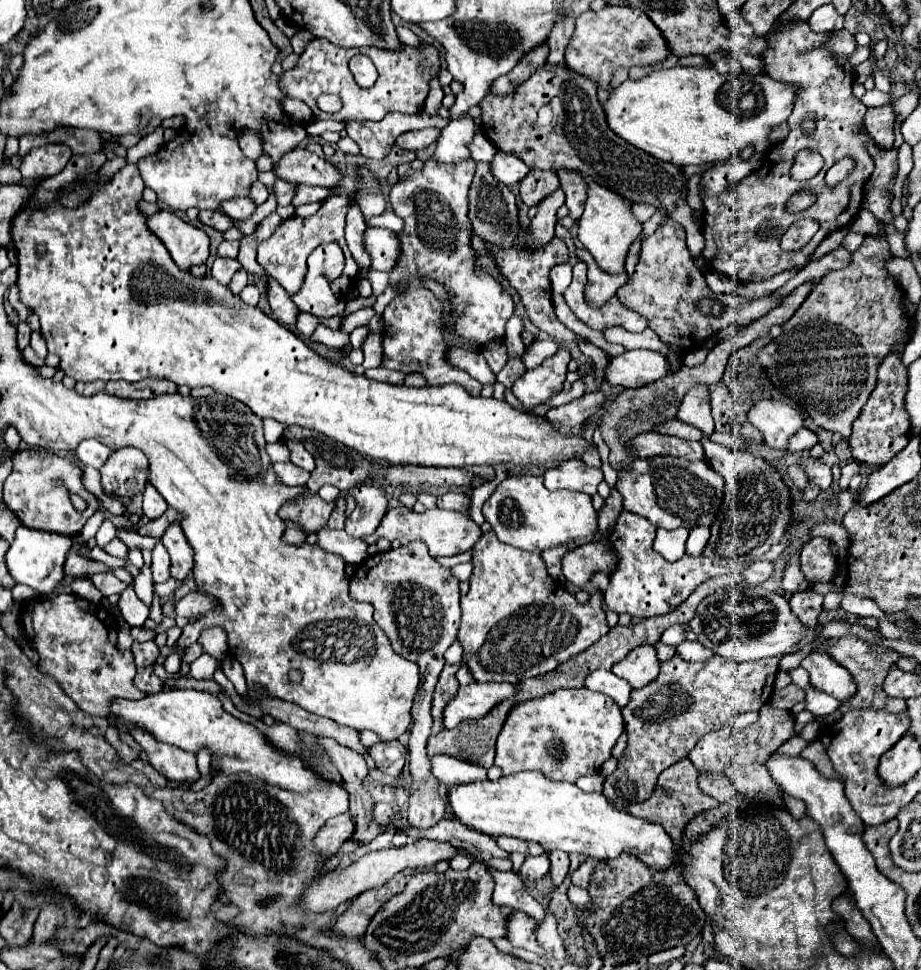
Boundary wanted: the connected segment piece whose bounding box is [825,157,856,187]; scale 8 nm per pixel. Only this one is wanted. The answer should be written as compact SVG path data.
M842 157L838 163L834 163L828 173L826 173L825 181L828 187L836 187L836 183L844 181L852 171L854 171L856 163L850 157Z

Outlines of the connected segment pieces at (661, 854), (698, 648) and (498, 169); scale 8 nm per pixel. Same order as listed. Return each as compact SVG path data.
M520 771L500 777L498 781L486 779L454 785L446 789L446 801L462 825L494 839L500 835L518 837L536 841L546 851L576 851L604 861L630 851L650 867L658 869L668 869L676 861L672 839L660 825L618 811L602 793L584 793L572 783L550 783L550 779L540 775L540 771Z
M682 641L676 651L680 653L682 659L686 661L700 661L700 663L706 663L714 657L714 651L706 649L700 641Z
M498 151L490 163L490 173L504 185L518 185L520 179L528 175L528 171L528 165L524 165L518 155L506 151Z

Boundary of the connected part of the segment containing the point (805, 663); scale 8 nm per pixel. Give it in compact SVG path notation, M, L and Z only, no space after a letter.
M810 653L802 659L802 667L810 673L810 683L814 689L836 697L838 701L848 701L856 695L856 683L844 667L824 653Z

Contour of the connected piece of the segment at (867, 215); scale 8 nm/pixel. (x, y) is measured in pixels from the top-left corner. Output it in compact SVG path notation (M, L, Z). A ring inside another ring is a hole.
M861 209L854 220L851 222L849 229L853 232L864 232L879 237L882 234L877 219L867 209Z

